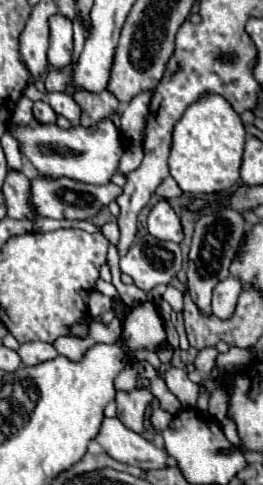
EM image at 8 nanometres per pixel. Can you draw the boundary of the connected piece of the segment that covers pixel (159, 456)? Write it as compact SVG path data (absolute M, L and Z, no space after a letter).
M117 417L103 419L101 431L95 437L97 443L105 449L107 455L113 459L135 465L141 469L165 469L167 467L167 453L139 433L127 429Z

